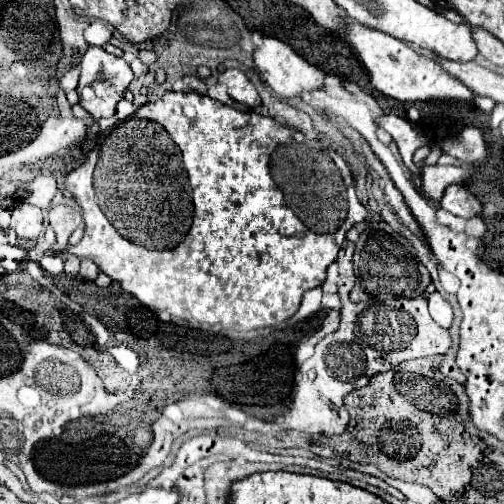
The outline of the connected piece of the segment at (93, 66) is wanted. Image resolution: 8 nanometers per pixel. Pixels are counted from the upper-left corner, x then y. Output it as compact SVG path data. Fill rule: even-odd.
M89 47L81 57L81 77L79 79L95 79L89 85L79 87L81 89L79 105L87 113L91 113L93 119L101 119L101 117L111 117L115 113L117 103L123 99L123 93L129 89L129 83L133 79L133 71L125 63L125 59L107 53L103 47Z

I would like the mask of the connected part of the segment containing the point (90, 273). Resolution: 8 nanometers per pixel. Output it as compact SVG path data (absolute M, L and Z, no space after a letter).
M83 259L79 273L81 273L87 281L95 281L95 279L97 279L97 273L99 273L99 267L97 267L95 263L91 263L89 259Z

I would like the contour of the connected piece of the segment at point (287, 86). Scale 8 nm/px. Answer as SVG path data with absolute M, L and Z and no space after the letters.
M265 37L263 39L263 43L253 53L253 61L255 61L255 69L259 71L263 81L281 97L299 97L303 93L321 89L321 85L323 85L325 73L321 69L317 69L315 65L307 63L287 43L279 41L275 37Z

